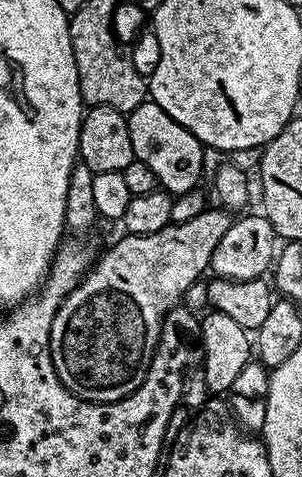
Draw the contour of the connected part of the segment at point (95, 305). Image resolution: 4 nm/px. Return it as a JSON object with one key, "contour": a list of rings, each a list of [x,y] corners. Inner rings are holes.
{"contour":[[[205,209],[202,213],[198,213],[198,217],[190,217],[190,221],[171,222],[167,227],[158,229],[158,233],[150,233],[149,235],[121,234],[121,239],[101,259],[99,256],[95,260],[94,266],[89,270],[88,274],[81,278],[78,286],[62,301],[62,305],[58,309],[50,329],[52,368],[58,373],[62,385],[67,391],[77,395],[79,399],[85,399],[91,403],[113,403],[119,399],[125,399],[128,395],[132,395],[134,389],[138,389],[138,385],[144,383],[144,378],[150,367],[151,359],[154,357],[155,349],[160,345],[160,332],[163,331],[164,320],[169,314],[168,307],[174,306],[176,302],[179,304],[185,298],[188,287],[194,286],[201,278],[202,275],[200,274],[203,271],[207,272],[211,268],[214,249],[218,245],[218,241],[222,241],[222,237],[226,234],[226,229],[230,229],[233,216],[223,209],[215,210]]]}

